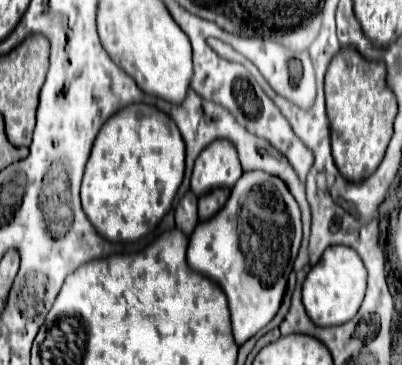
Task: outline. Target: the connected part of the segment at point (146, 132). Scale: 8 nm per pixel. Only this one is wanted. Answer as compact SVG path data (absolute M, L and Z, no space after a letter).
M130 104L106 120L98 132L82 180L82 208L100 236L110 242L138 240L152 230L172 208L184 178L184 140L170 116L148 104Z

